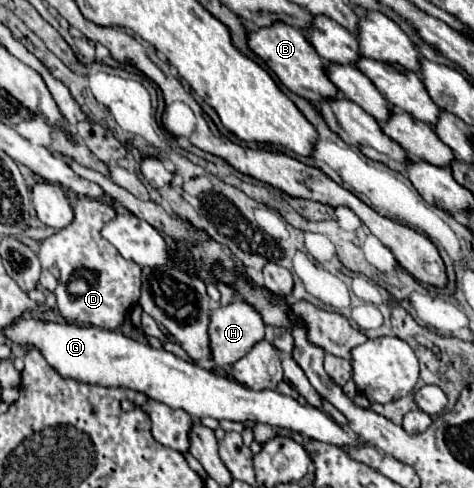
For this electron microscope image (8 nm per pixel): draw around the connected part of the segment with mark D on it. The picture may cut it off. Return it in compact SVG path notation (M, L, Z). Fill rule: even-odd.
M76 198L74 220L64 226L64 230L56 230L50 238L42 240L38 258L42 268L58 278L58 288L54 290L56 306L68 322L114 330L124 324L130 306L140 298L142 268L132 260L124 260L120 252L102 238L100 230L108 218L116 218L116 210L110 204L96 198Z

